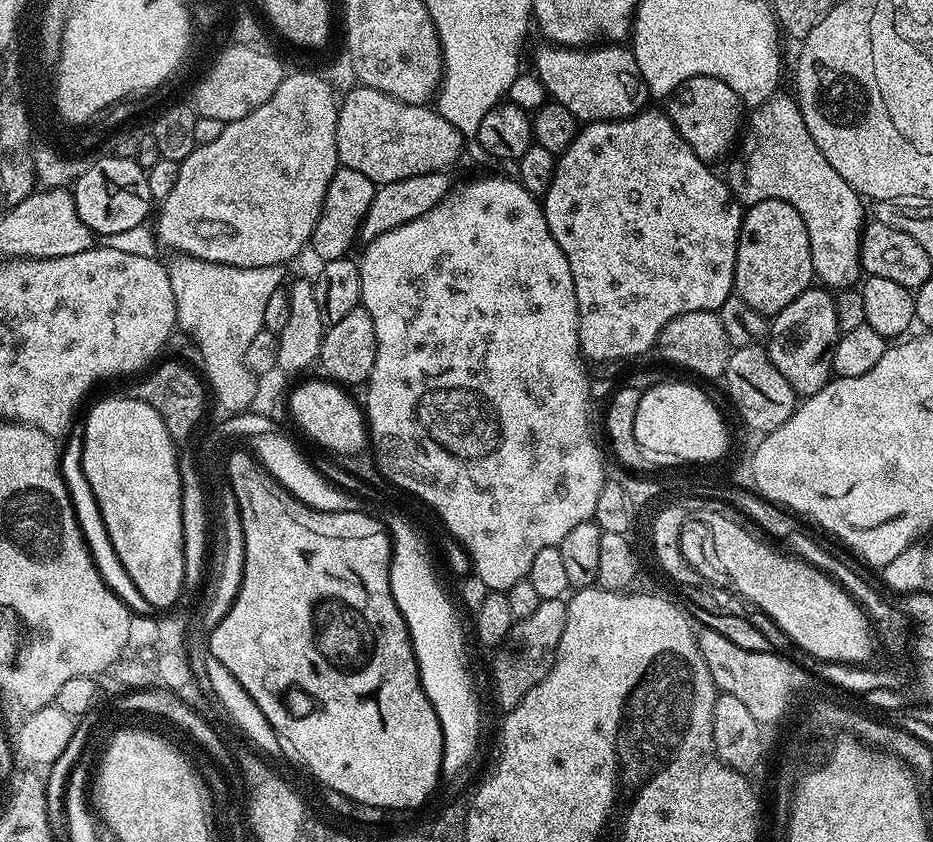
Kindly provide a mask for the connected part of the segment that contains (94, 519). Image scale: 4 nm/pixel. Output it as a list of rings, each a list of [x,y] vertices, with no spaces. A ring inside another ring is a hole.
[[[69,435],[63,441],[60,452],[60,472],[64,475],[64,485],[68,488],[68,497],[72,499],[72,509],[84,535],[88,553],[92,555],[98,574],[106,582],[108,589],[127,606],[129,612],[137,616],[152,616],[154,612],[152,604],[146,602],[146,598],[142,598],[142,590],[138,590],[138,586],[134,586],[134,578],[130,578],[130,574],[126,574],[126,566],[122,566],[122,558],[118,558],[118,553],[114,551],[114,542],[110,542],[110,534],[106,534],[106,522],[102,522],[102,514],[98,502],[94,498],[94,490],[84,473],[83,457],[83,435]]]

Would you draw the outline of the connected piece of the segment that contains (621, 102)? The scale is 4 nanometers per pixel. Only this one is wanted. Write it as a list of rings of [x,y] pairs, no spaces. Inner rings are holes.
[[[616,42],[582,48],[544,47],[548,48],[540,48],[536,52],[535,75],[544,84],[547,95],[555,103],[566,106],[577,121],[622,120],[626,116],[635,116],[645,107],[644,80],[632,57],[631,47]]]

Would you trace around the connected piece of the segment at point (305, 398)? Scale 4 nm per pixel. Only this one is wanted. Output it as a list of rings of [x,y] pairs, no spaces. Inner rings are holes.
[[[312,380],[301,388],[291,389],[290,416],[293,416],[304,427],[306,435],[313,436],[322,447],[329,448],[330,451],[336,452],[335,454],[344,456],[365,451],[370,440],[370,432],[366,427],[366,416],[361,405],[359,408],[344,393],[347,391],[343,387],[320,380]]]

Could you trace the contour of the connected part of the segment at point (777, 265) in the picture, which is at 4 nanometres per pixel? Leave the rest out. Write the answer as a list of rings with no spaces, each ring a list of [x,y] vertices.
[[[763,200],[751,205],[740,221],[740,237],[734,266],[735,295],[766,317],[781,312],[798,294],[813,287],[812,251],[802,214],[781,200]]]

